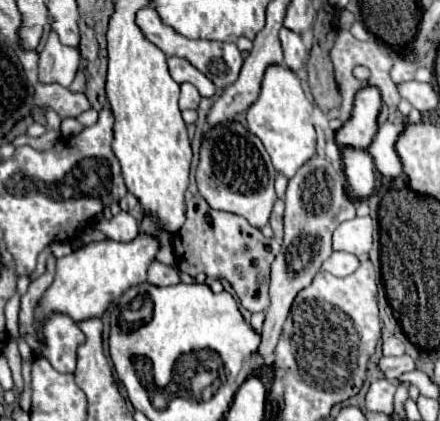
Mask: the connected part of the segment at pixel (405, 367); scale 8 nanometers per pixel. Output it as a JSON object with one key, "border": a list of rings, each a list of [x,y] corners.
{"border":[[[403,354],[403,356],[381,356],[379,360],[379,370],[385,374],[387,380],[395,380],[405,372],[411,372],[415,368],[413,360]]]}

